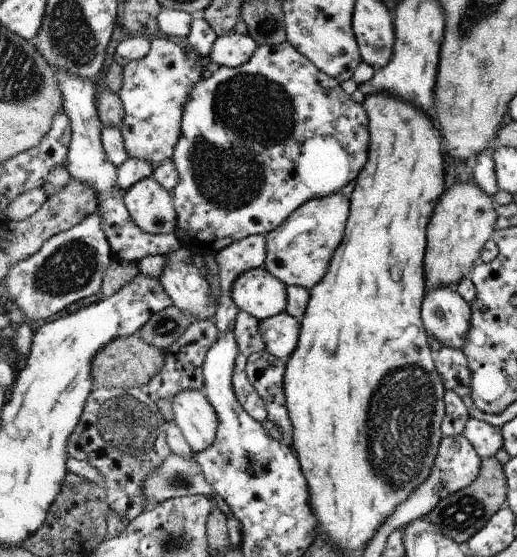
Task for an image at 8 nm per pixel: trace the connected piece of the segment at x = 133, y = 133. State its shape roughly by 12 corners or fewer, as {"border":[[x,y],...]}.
{"border":[[164,35],[123,67],[129,158],[172,159],[204,67]]}

